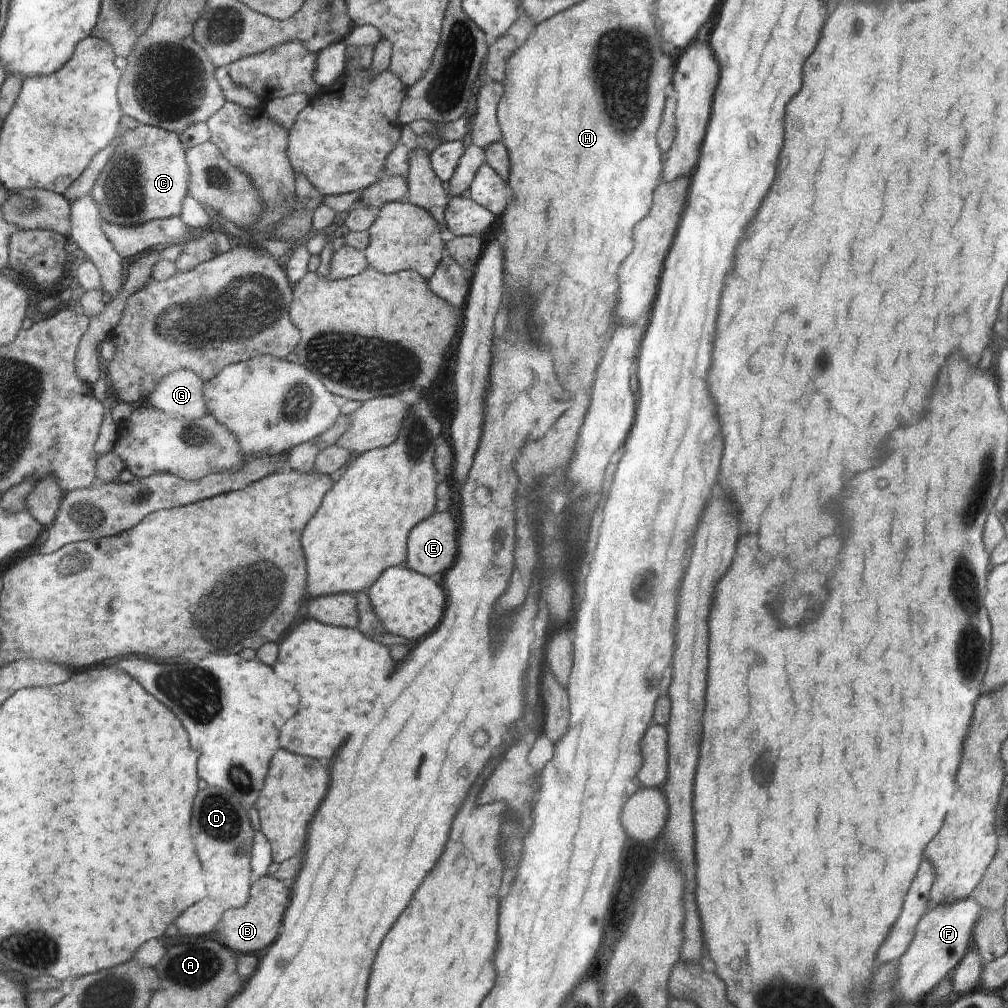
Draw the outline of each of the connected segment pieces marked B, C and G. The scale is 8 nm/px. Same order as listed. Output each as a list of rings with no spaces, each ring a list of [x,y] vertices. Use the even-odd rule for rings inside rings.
[[[266,875],[258,882],[254,882],[254,900],[250,900],[246,908],[230,910],[226,912],[226,916],[222,916],[226,946],[232,948],[234,952],[252,952],[252,954],[268,948],[278,936],[282,914],[286,912],[288,902],[290,902],[288,888],[279,877]]]
[[[140,123],[136,128],[124,128],[116,144],[115,151],[90,190],[96,204],[102,208],[105,218],[123,227],[134,227],[150,219],[179,216],[181,200],[188,193],[189,184],[187,152],[182,148],[179,135],[160,127]]]
[[[190,370],[169,372],[146,396],[144,404],[171,417],[196,420],[209,414],[206,404],[202,402],[202,380]]]

